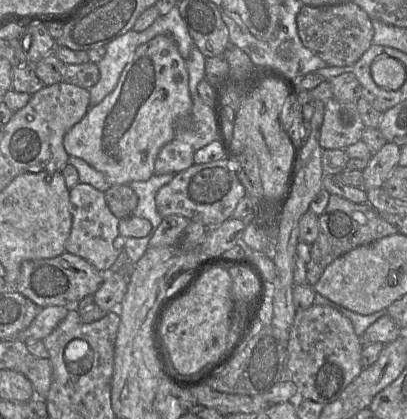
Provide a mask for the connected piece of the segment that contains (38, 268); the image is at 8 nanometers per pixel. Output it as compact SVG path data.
M72 253L49 259L31 259L20 266L20 275L16 290L34 302L39 308L50 306L73 307L87 295L94 293L101 286L104 277L88 261Z

